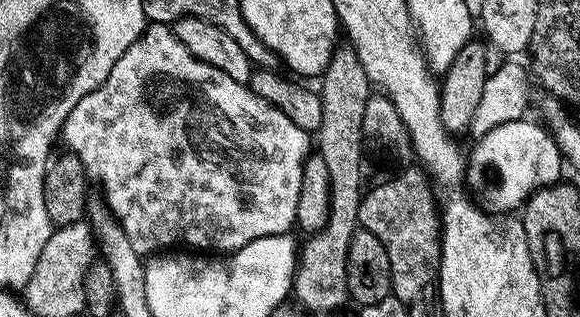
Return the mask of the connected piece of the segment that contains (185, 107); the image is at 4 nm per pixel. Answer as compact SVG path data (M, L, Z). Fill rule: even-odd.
M151 23L144 28L143 34L131 44L128 49L121 55L121 59L117 59L117 63L113 63L113 71L109 71L109 75L101 82L96 89L89 95L85 95L85 99L81 99L81 103L77 103L77 107L73 107L73 111L65 119L61 130L61 141L67 144L66 148L77 155L77 159L81 159L81 163L85 167L88 178L92 182L99 181L99 185L103 188L101 194L102 200L108 209L111 210L116 221L125 231L125 235L129 239L129 243L133 243L133 247L141 255L151 255L156 251L166 250L168 247L190 247L195 251L223 251L219 249L227 249L226 251L234 251L245 247L249 243L253 243L253 239L261 239L269 235L281 235L282 233L291 233L295 225L295 216L297 215L297 195L301 187L301 175L303 174L303 164L307 161L309 154L313 149L312 134L307 133L301 127L297 127L297 123L293 123L293 119L289 119L289 115L285 115L263 97L258 97L244 82L229 79L229 75L225 75L225 71L221 71L217 67L213 67L209 63L200 61L189 52L175 37L174 28L168 27L163 23Z

